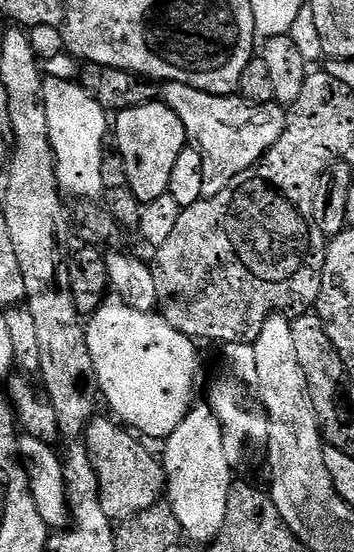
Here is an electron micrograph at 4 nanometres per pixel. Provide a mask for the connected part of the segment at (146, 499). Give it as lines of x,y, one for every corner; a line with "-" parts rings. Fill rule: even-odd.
112,418
109,419
90,419
83,442
99,477
103,513
107,513
111,521
120,521
130,519
162,502
167,491
165,469
162,460
158,456
156,459
132,430
126,429

